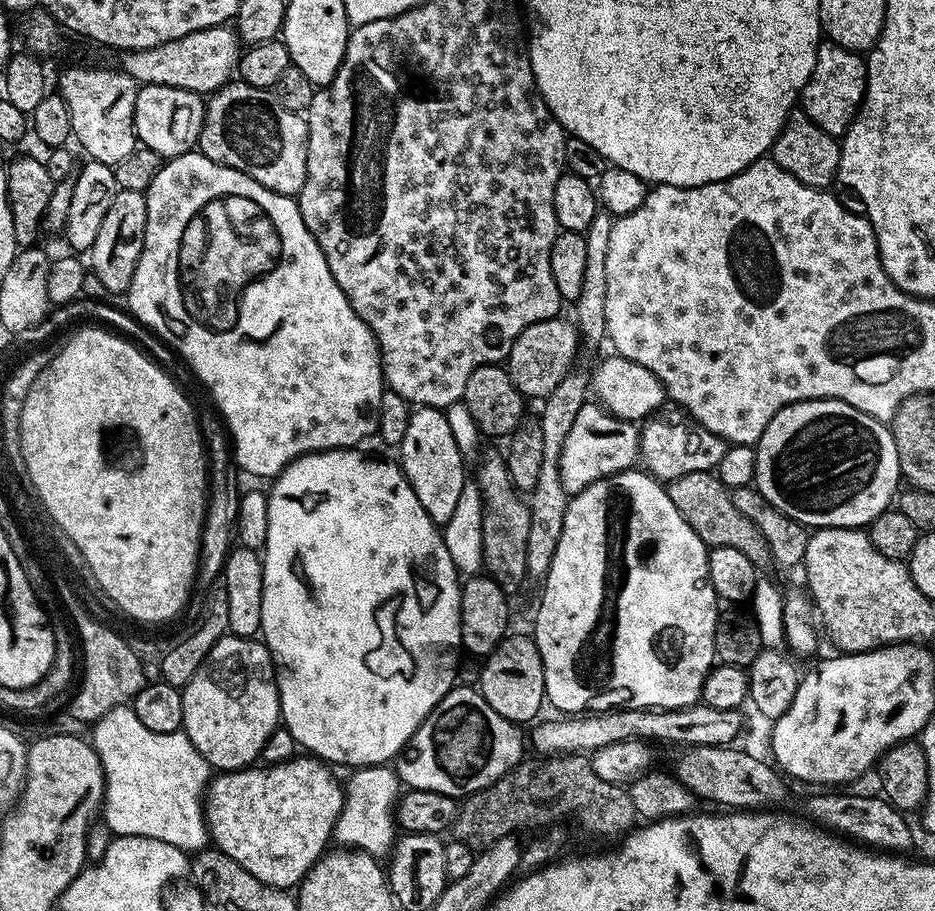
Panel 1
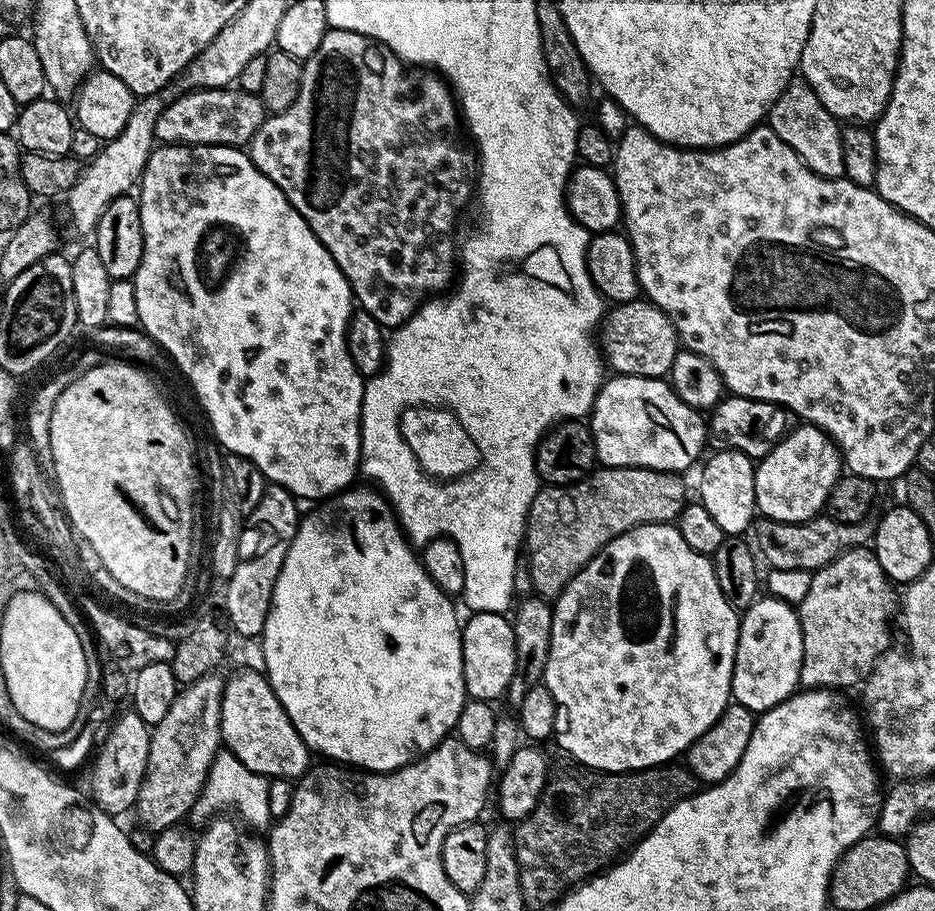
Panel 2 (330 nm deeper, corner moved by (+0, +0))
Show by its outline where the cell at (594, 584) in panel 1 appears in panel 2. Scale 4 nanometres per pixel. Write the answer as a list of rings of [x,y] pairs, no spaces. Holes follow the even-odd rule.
[[[675,523],[643,524],[618,534],[589,562],[570,583],[555,597],[552,609],[554,630],[550,634],[550,658],[546,662],[544,683],[554,694],[562,716],[568,719],[568,732],[561,731],[560,744],[569,752],[575,763],[585,768],[597,768],[600,772],[637,772],[640,768],[654,768],[683,757],[690,745],[714,726],[732,700],[732,675],[734,658],[740,633],[740,616],[737,609],[722,594],[718,578],[712,569],[712,561],[701,552],[690,550],[686,538],[682,538]]]

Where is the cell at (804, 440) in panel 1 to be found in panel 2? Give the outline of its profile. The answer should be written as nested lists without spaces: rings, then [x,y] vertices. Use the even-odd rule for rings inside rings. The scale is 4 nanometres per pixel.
[[[813,424],[800,427],[804,428],[793,427],[756,464],[756,507],[761,517],[787,524],[816,519],[825,511],[831,488],[842,475],[836,443]]]

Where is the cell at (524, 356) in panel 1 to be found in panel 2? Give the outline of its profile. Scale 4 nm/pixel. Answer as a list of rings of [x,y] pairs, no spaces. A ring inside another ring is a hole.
[[[637,298],[625,304],[609,307],[598,329],[598,343],[607,367],[613,373],[622,376],[667,377],[672,371],[677,352],[682,348],[680,337],[677,336],[676,328],[670,322],[670,318],[647,298]]]

